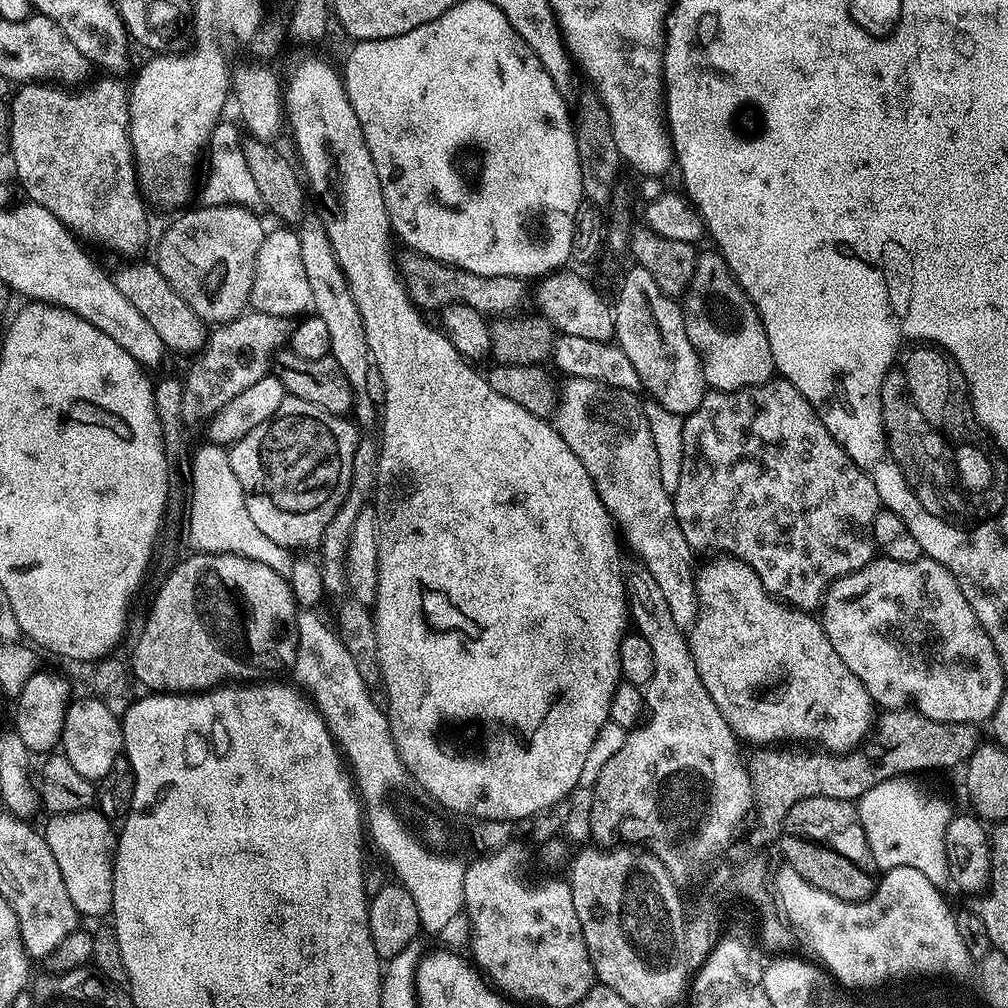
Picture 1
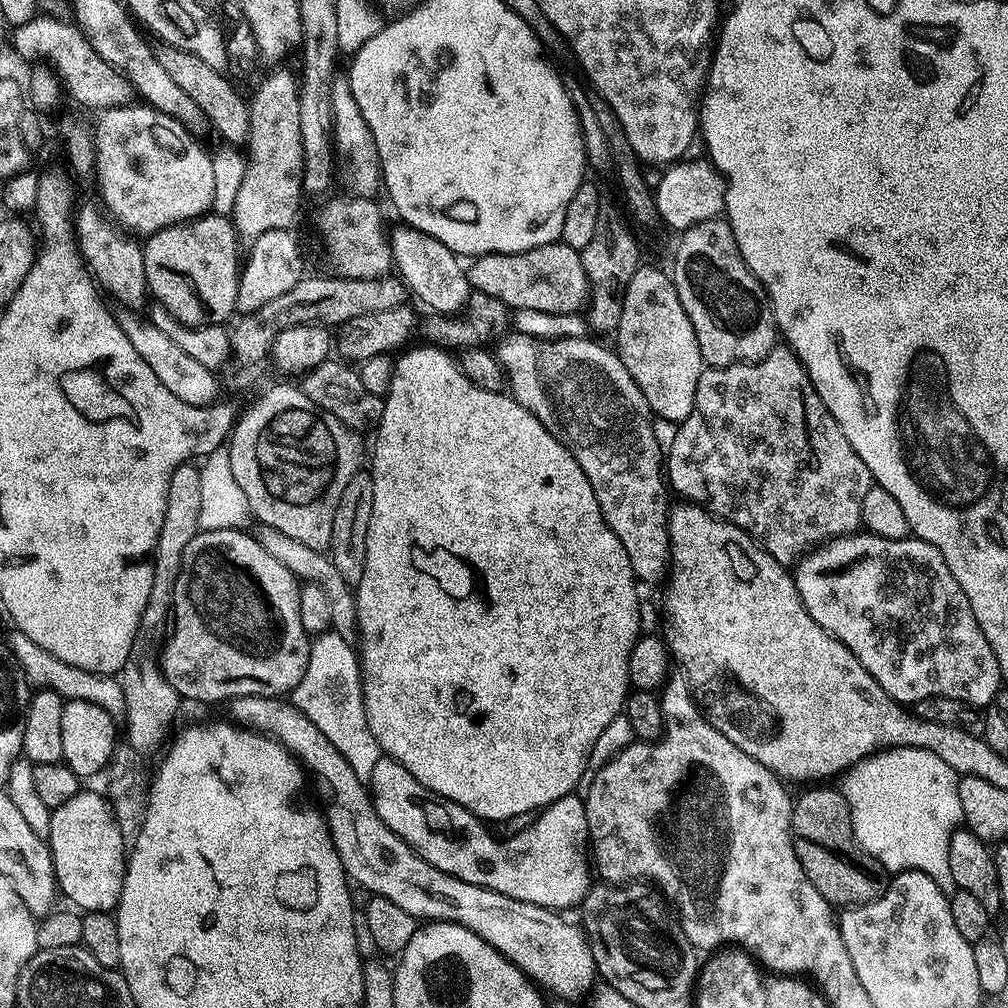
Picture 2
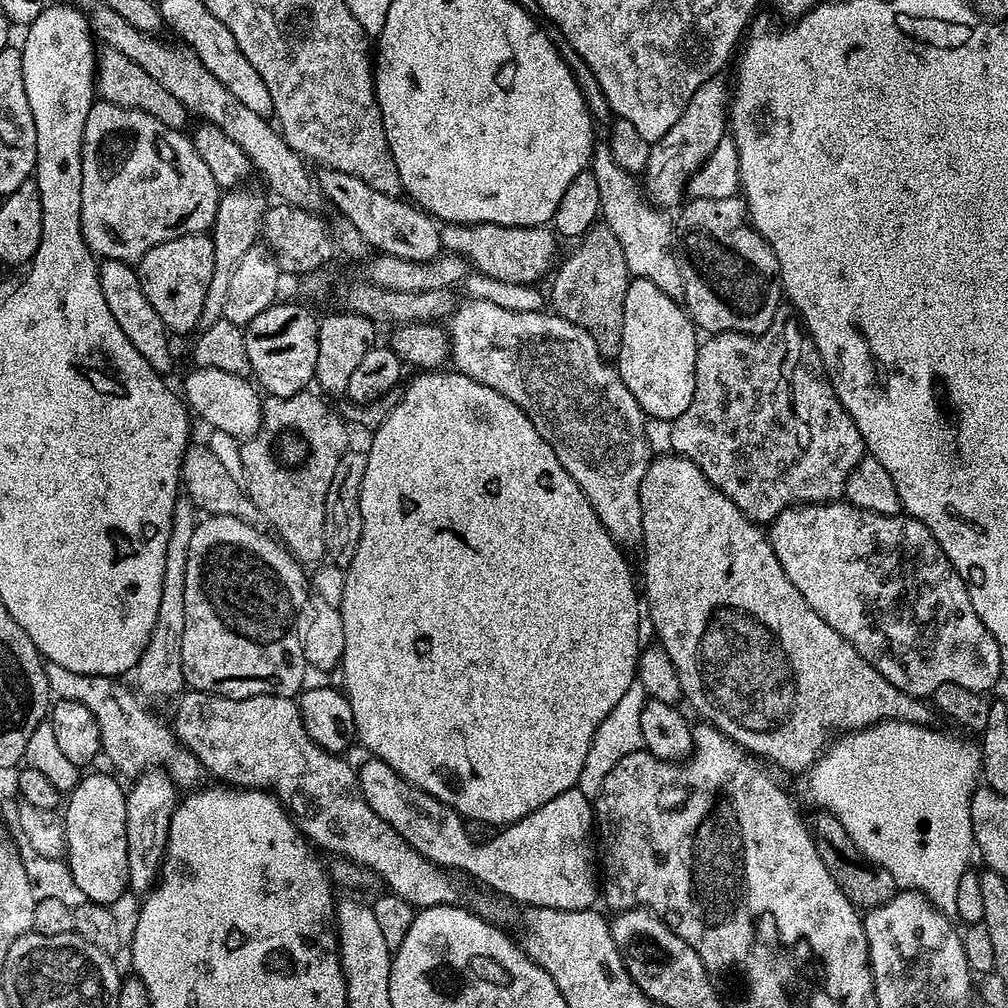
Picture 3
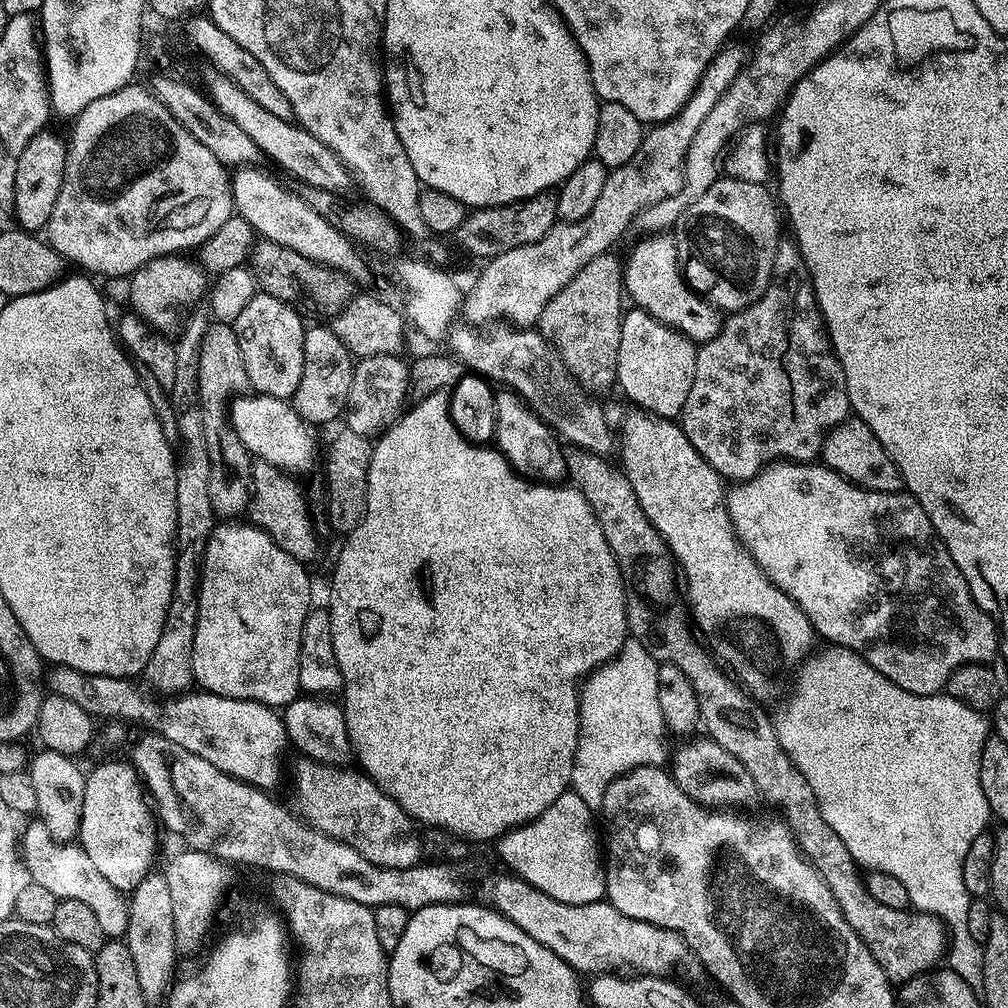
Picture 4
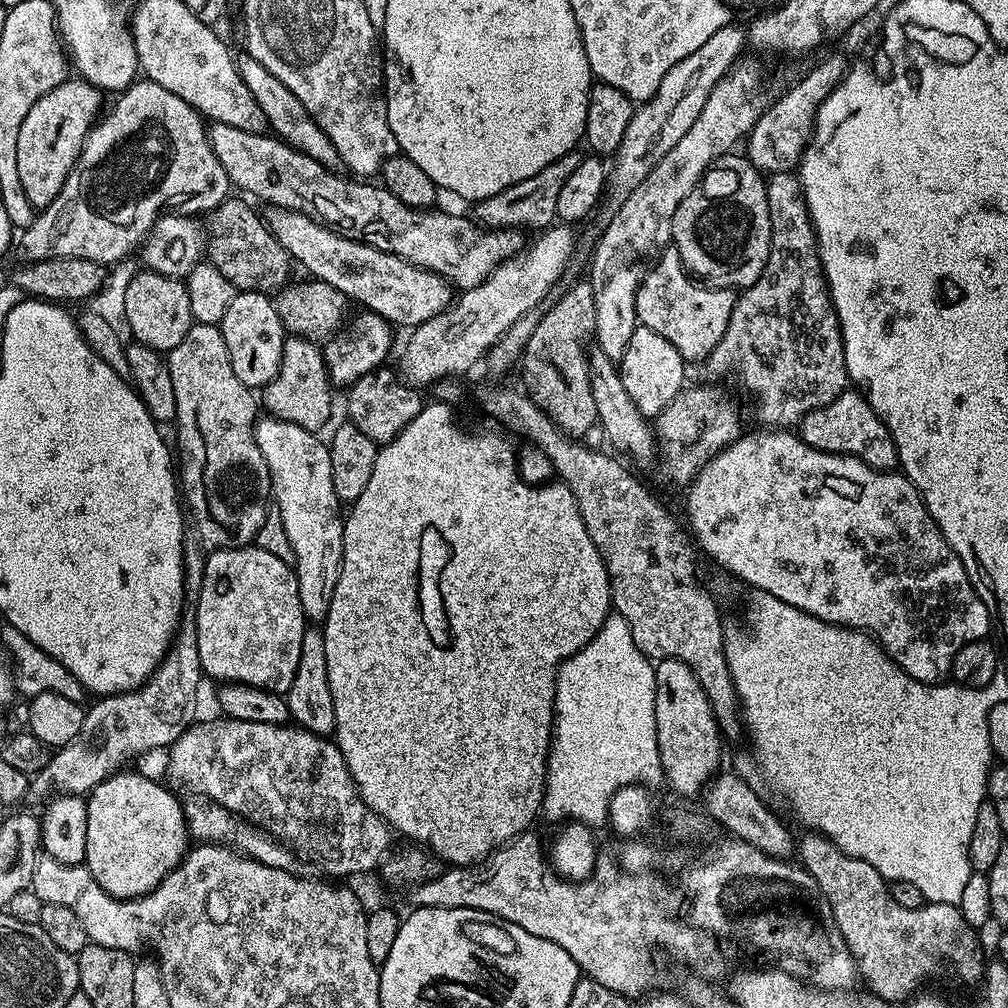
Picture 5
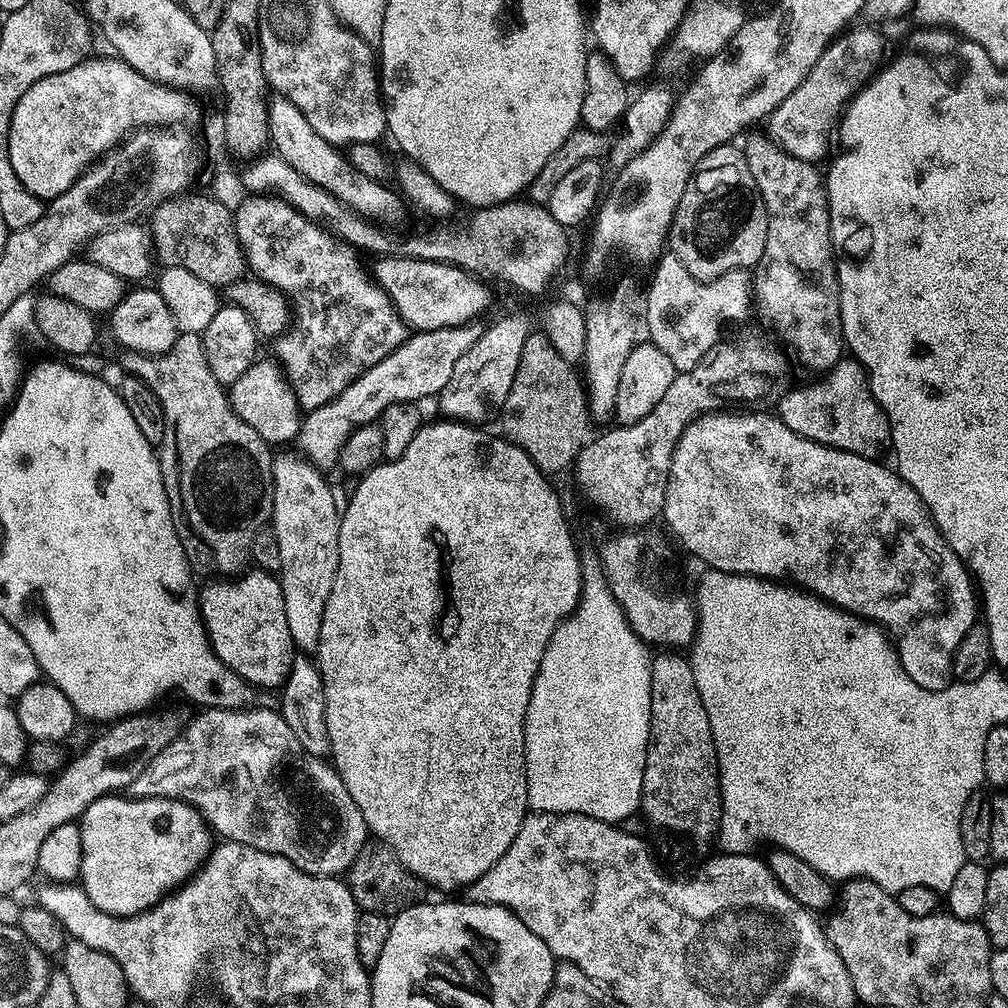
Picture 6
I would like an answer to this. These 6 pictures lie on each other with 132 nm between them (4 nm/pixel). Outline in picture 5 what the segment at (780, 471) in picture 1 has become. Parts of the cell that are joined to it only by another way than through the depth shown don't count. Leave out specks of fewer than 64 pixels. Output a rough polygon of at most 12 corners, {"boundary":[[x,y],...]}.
{"boundary":[[799,175],[706,367],[792,430],[849,387]]}

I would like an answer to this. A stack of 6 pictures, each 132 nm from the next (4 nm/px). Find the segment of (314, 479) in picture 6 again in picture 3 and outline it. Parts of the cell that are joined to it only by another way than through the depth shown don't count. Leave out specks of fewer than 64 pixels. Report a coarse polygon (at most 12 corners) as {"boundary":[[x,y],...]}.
{"boundary":[[199,366],[182,396],[210,427],[247,438],[260,429],[251,379]]}

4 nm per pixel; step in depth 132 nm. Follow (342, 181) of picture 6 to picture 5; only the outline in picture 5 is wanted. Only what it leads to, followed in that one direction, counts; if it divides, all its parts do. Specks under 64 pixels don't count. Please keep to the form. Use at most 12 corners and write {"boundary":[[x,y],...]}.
{"boundary":[[236,56],[271,131],[333,170],[341,167],[306,106],[253,56]]}

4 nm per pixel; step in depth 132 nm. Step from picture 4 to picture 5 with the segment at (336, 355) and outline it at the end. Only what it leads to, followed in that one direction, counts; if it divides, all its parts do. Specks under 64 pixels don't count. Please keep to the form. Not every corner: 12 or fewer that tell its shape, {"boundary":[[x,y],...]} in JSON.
{"boundary":[[287,337],[265,411],[319,433],[333,385],[317,343]]}

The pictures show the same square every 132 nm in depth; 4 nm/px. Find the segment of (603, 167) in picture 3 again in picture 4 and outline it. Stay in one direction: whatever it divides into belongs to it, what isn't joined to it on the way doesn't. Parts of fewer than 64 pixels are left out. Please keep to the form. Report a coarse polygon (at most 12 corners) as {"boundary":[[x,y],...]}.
{"boundary":[[645,235],[624,265],[635,307],[693,342],[722,313],[684,281],[675,235]]}

